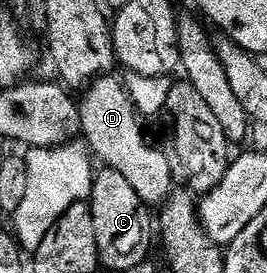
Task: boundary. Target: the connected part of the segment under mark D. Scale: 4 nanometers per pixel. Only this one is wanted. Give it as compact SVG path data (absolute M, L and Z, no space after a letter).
M106 75L97 78L96 81L92 82L92 84L84 90L84 93L85 98L80 98L79 101L81 133L91 150L92 156L96 158L104 168L114 169L115 171L119 171L121 175L126 176L127 181L135 187L135 191L137 191L139 197L143 199L145 205L150 207L160 207L164 205L169 194L174 192L175 189L175 184L173 185L174 162L171 160L171 157L171 162L169 162L167 154L160 153L157 149L152 149L152 147L145 142L145 133L141 130L140 119L137 118L138 102L135 100L135 97L135 102L133 102L132 95L125 90L124 83L117 78L117 75Z

